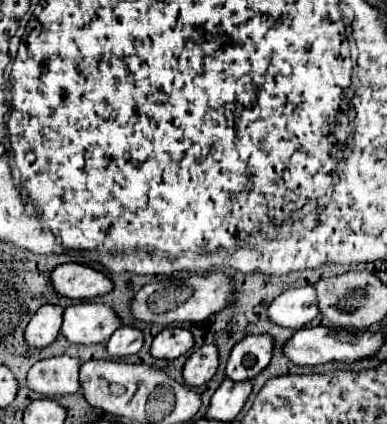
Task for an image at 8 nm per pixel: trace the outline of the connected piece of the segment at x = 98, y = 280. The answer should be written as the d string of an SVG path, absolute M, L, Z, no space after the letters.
M62 264L52 272L52 286L58 294L74 300L90 300L108 294L114 286L98 270L84 264Z

